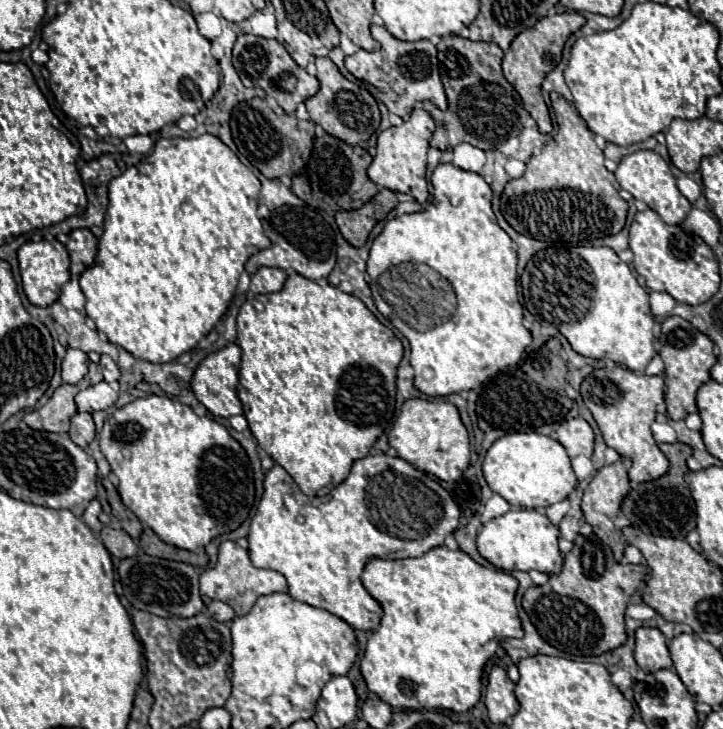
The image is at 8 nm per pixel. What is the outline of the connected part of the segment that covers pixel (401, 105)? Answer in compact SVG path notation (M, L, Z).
M371 27L371 35L375 41L381 43L379 51L365 51L359 49L355 55L345 57L345 67L353 73L359 81L369 83L377 93L373 93L379 101L387 105L387 109L399 117L407 117L415 103L431 101L439 109L447 109L447 97L443 91L443 83L439 79L439 63L437 63L437 49L431 41L421 39L415 43L395 39L385 27Z

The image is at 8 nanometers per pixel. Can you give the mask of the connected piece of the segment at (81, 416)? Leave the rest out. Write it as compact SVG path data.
M75 413L71 417L71 427L69 427L69 437L75 445L87 447L95 439L95 423L89 413Z

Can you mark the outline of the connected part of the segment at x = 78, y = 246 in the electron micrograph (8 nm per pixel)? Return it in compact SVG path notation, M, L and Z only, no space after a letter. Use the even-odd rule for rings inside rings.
M73 229L69 233L67 251L71 257L71 273L81 275L85 269L95 265L97 237L89 229Z

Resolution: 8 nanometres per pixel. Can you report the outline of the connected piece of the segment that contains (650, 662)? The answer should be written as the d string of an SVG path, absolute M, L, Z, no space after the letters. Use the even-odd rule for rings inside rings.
M639 627L635 633L635 639L637 639L635 661L643 671L655 673L655 671L673 667L673 659L669 655L665 635L659 629Z

